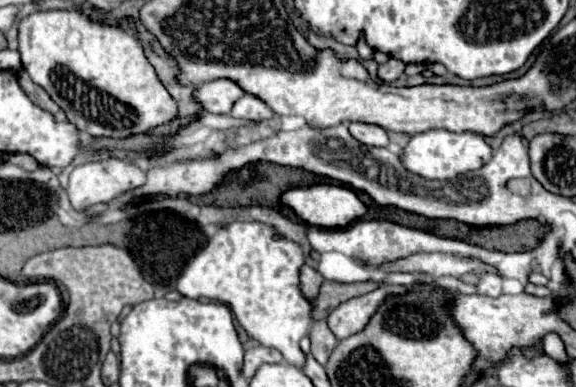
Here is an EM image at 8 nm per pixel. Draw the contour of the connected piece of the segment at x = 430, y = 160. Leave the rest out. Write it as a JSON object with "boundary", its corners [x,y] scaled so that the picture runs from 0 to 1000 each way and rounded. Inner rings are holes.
{"boundary":[[[741,336],[714,351],[710,372],[696,388],[693,408],[696,424],[717,444],[727,450],[741,465],[780,465],[790,460],[793,450],[814,444],[814,439],[832,439],[839,424],[849,419],[856,403],[852,377],[842,367],[835,346],[825,341],[780,341],[780,336]]]}

